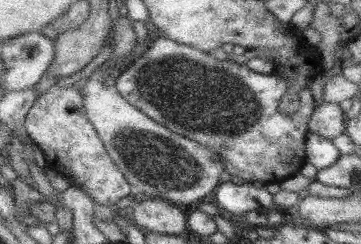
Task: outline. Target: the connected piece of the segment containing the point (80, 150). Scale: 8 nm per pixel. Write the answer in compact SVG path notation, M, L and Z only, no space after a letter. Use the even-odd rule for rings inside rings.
M76 85L63 88L50 86L37 96L25 114L25 131L28 138L41 150L46 166L61 175L91 198L95 203L116 210L119 199L135 192L111 161L95 128L85 117L83 100Z

